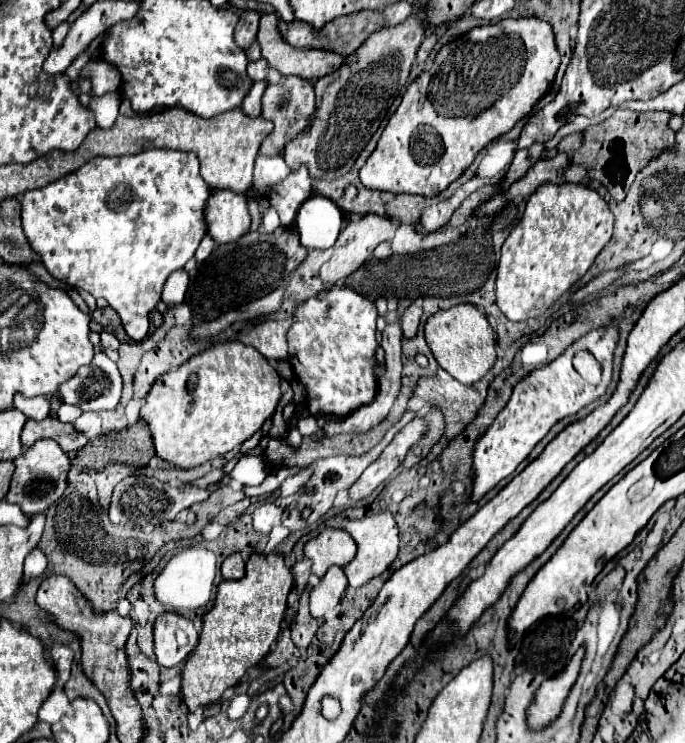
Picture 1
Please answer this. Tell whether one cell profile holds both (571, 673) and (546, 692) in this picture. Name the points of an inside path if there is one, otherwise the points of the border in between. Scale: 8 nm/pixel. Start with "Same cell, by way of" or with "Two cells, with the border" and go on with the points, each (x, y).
Same cell, by way of (558, 687)

